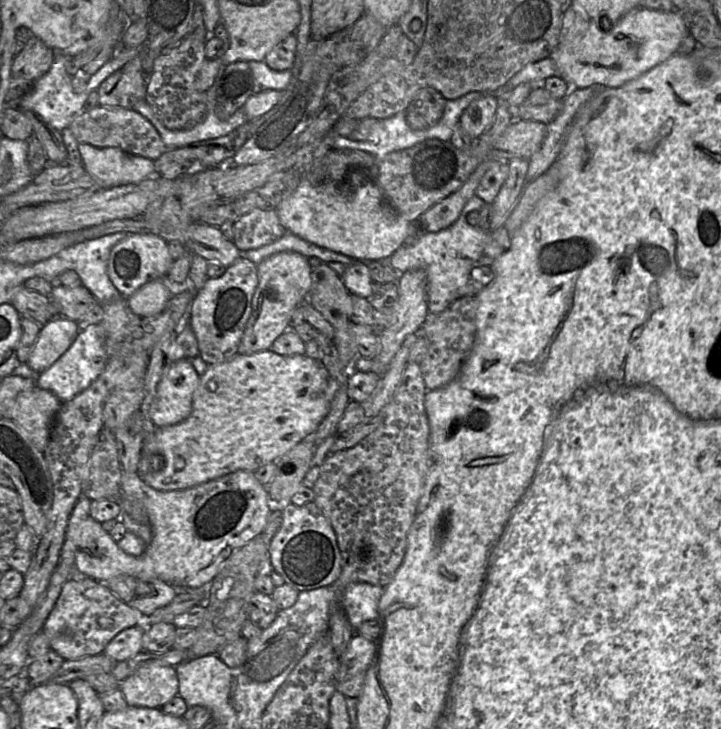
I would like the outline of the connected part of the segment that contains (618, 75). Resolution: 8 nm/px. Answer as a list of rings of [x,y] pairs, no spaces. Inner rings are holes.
[[[635,7],[625,13],[616,23],[606,17],[590,20],[587,31],[570,42],[559,43],[550,57],[560,72],[560,78],[575,88],[620,87],[661,64],[678,50],[689,35],[683,14],[664,12],[646,7]]]

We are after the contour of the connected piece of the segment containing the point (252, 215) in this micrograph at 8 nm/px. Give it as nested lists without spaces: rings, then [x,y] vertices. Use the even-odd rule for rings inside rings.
[[[255,209],[233,223],[233,243],[240,252],[257,249],[282,237],[287,230],[280,223],[276,209]]]

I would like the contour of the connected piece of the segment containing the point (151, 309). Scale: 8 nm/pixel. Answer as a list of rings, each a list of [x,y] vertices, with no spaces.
[[[163,277],[142,285],[127,298],[127,303],[135,315],[143,318],[162,312],[171,298],[172,295]]]

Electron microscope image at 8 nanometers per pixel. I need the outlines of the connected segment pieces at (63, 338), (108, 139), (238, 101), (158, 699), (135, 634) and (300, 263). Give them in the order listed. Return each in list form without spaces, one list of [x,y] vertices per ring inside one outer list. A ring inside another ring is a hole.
[[[63,316],[53,317],[42,326],[28,366],[39,374],[46,371],[70,348],[79,331],[77,322]]]
[[[98,106],[91,111],[84,111],[71,123],[69,129],[79,144],[118,148],[153,161],[166,151],[156,128],[143,115],[132,109]]]
[[[236,61],[220,68],[212,88],[215,92],[214,113],[220,120],[227,120],[253,94],[253,74],[248,62]]]
[[[161,660],[142,665],[120,683],[120,690],[128,706],[161,708],[178,695],[176,668]]]
[[[145,623],[121,631],[106,646],[104,654],[115,661],[125,661],[143,650]]]
[[[292,251],[275,253],[257,265],[258,285],[252,298],[251,314],[238,345],[238,354],[250,355],[268,350],[287,331],[294,309],[305,299],[310,300],[311,270],[308,257]]]

